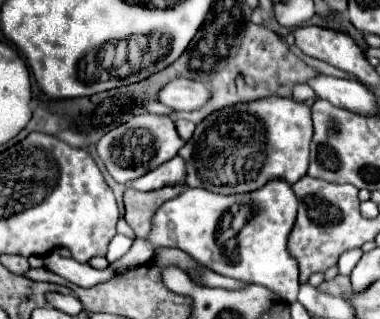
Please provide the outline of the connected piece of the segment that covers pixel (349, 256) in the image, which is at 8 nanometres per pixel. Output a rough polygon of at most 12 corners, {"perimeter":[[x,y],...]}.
{"perimeter":[[360,248],[346,250],[338,268],[340,274],[350,274],[362,256]]}

